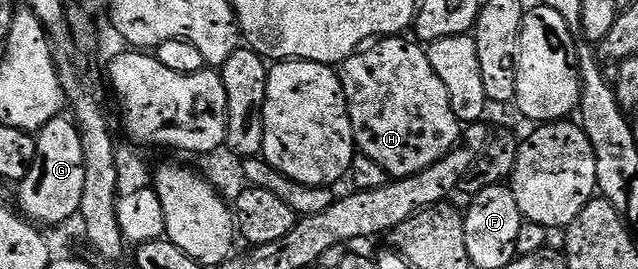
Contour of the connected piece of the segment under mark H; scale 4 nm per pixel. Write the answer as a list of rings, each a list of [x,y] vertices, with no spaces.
[[[401,36],[389,38],[387,53],[355,52],[353,57],[340,66],[342,88],[346,90],[346,106],[350,112],[350,122],[354,124],[354,140],[357,148],[391,177],[417,178],[427,169],[435,168],[441,157],[450,153],[450,148],[463,136],[464,129],[448,95],[448,87],[440,83],[440,75],[432,71],[423,46],[402,41]]]

